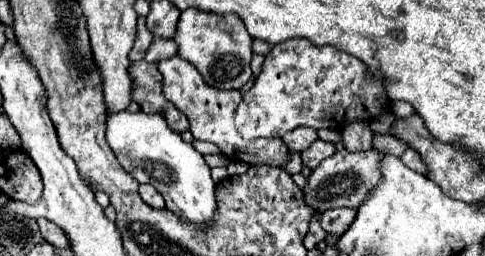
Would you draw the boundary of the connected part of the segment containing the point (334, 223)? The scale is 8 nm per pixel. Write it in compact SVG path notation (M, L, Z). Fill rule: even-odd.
M333 208L333 210L327 210L321 214L321 228L327 232L327 234L335 234L335 236L341 236L341 232L345 232L345 228L349 228L349 224L353 222L353 216L355 216L357 210L353 208Z

